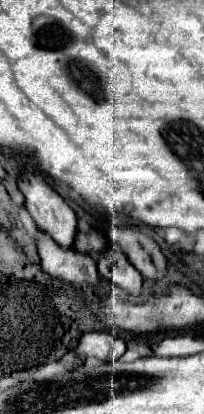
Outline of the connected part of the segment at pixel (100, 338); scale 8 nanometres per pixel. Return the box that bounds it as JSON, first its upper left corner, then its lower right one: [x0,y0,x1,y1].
[76,331,126,362]

